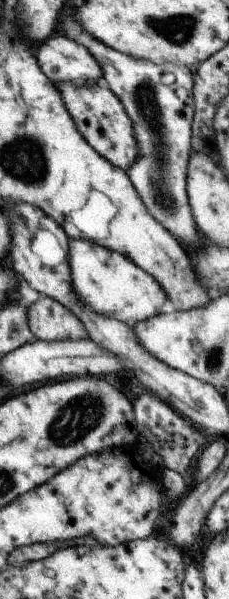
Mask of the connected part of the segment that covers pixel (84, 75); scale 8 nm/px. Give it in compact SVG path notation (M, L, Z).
M66 36L48 38L36 52L40 70L53 83L87 83L103 81L102 68L94 54L80 42Z

